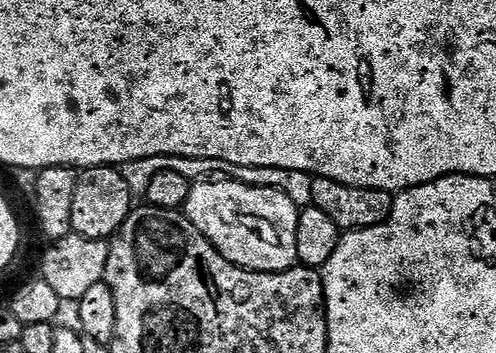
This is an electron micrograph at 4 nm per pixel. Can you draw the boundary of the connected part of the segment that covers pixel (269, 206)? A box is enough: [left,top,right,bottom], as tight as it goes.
[182,181,300,273]

